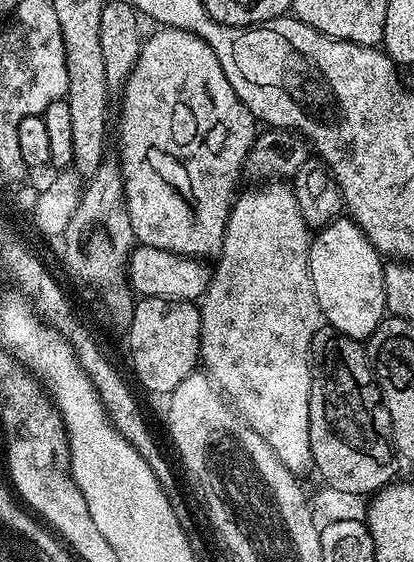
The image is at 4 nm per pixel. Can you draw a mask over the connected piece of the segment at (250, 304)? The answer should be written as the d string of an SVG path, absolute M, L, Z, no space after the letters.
M262 182L257 186L250 186L246 193L239 195L233 201L230 217L226 223L226 233L222 250L216 257L213 265L210 284L206 292L200 298L200 311L202 314L202 350L200 360L208 369L208 375L215 385L236 405L236 411L247 424L276 450L276 458L288 466L288 470L295 474L313 465L312 450L310 449L310 343L316 334L316 330L323 323L322 311L316 302L314 283L308 270L308 254L310 253L311 229L307 228L304 218L300 214L300 206L296 206L296 194L293 187L286 182Z

